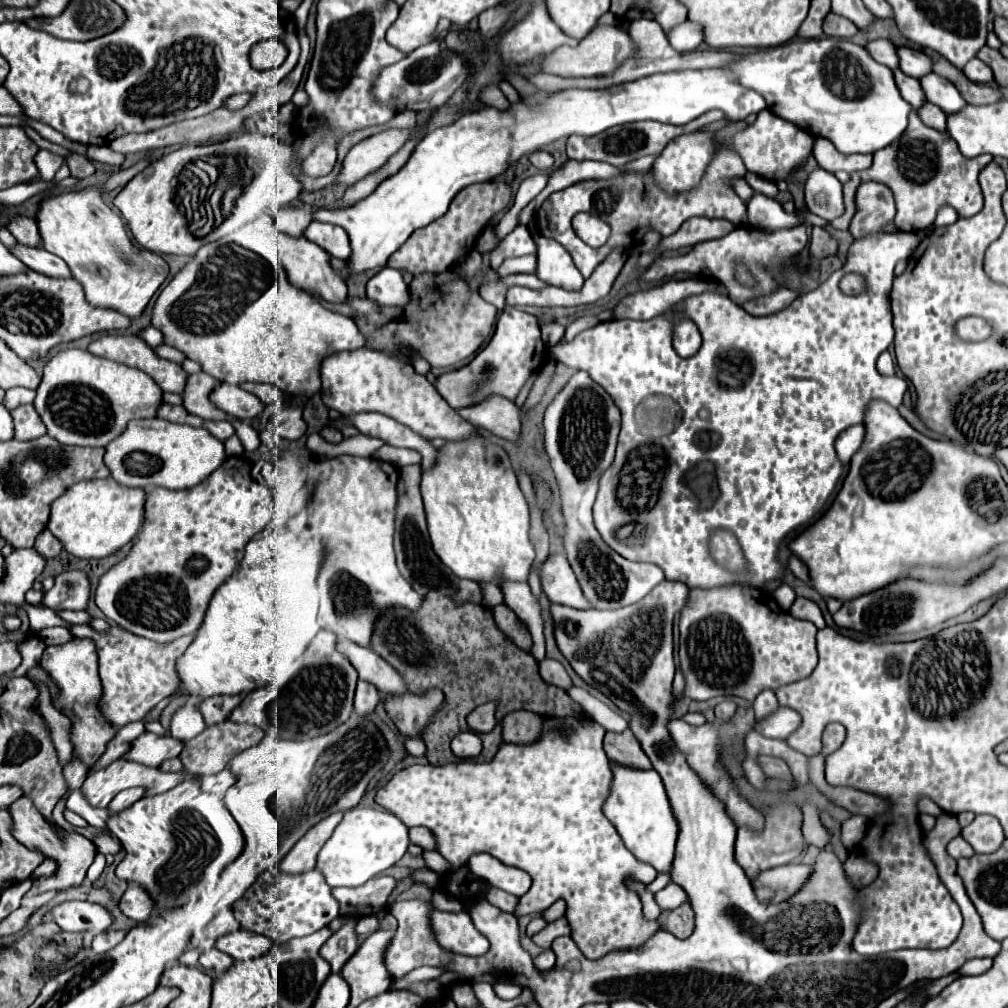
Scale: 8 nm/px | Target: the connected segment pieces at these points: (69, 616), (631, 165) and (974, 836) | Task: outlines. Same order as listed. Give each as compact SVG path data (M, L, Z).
M66 610L66 612L58 612L58 616L68 620L70 624L90 624L90 620L92 620L92 616L86 610L82 610L82 612L70 612L70 610Z
M638 158L638 160L634 160L634 162L628 162L626 166L624 166L624 170L628 170L628 172L648 172L650 168L652 168L652 162L654 162L654 158Z
M976 816L972 820L972 824L968 824L966 828L962 828L962 838L972 844L974 852L980 854L990 854L992 850L996 850L1002 840L1004 840L1004 832L1002 826L998 822L998 818L994 816Z

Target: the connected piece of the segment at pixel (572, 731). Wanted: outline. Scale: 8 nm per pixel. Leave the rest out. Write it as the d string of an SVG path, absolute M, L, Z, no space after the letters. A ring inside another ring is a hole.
M546 718L544 722L548 722L548 730L564 726L564 734L548 734L548 738L544 738L544 742L536 742L536 746L502 744L494 760L488 763L460 760L448 766L408 766L378 790L376 802L396 814L408 828L426 826L436 834L440 842L438 852L452 864L446 874L448 894L460 900L470 900L484 888L484 880L476 878L468 870L466 862L476 852L488 852L502 864L526 870L532 876L532 888L520 898L514 912L516 916L542 912L558 898L566 900L566 918L572 928L572 940L588 960L598 960L612 950L644 944L644 940L660 928L658 922L644 920L638 894L626 886L626 878L640 884L650 884L658 872L650 864L644 864L632 856L614 824L602 812L612 788L612 770L606 752L602 750L606 730L592 720L572 722L568 718Z

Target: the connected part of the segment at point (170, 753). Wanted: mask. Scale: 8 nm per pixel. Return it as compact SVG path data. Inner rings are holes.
M144 732L132 742L132 748L124 758L158 768L164 760L180 756L182 748L184 744L172 736L156 736L152 732Z

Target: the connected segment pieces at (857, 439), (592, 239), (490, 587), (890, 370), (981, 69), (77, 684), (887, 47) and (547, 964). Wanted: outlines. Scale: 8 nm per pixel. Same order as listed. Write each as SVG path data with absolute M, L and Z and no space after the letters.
M860 424L860 426L852 426L852 428L844 430L836 438L836 452L838 452L838 458L844 464L848 464L852 460L852 456L860 450L860 446L864 442L864 436L866 436L866 428Z
M578 212L572 218L572 226L574 232L592 248L604 246L608 242L611 233L611 228L604 220L588 214L588 212Z
M480 584L484 590L484 604L486 606L496 606L496 604L504 604L504 596L502 590L494 584Z
M882 352L880 358L878 358L878 372L882 376L894 376L896 374L896 366L894 366L894 360L890 356L890 352Z
M972 58L966 66L964 66L964 70L962 70L972 82L980 82L980 84L988 84L988 82L992 82L994 80L994 76L992 76L992 70L982 62L982 60L978 60L978 58Z
M75 638L66 644L48 646L40 660L40 666L60 686L60 696L54 706L58 710L70 710L70 714L76 714L76 718L72 718L72 746L80 760L88 764L88 768L92 768L92 764L102 756L102 752L106 750L106 742L116 734L112 724L98 710L102 684L98 676L98 652L94 645L88 638Z
M874 40L874 42L868 42L866 50L872 54L872 58L884 66L888 66L890 70L896 70L898 64L900 64L900 58L898 58L898 48L894 42L890 40Z
M544 950L540 956L534 958L534 966L538 970L550 970L554 964L556 964L556 956L552 950Z

